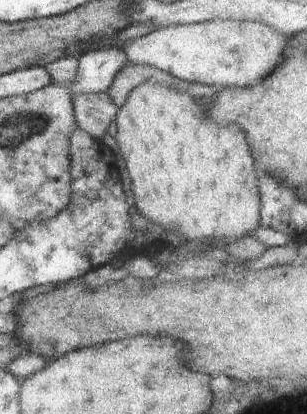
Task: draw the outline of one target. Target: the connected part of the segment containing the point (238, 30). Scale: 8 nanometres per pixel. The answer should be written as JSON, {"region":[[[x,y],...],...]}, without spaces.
{"region":[[[214,19],[159,28],[141,39],[127,41],[123,51],[129,64],[151,65],[181,81],[235,87],[259,83],[263,75],[269,75],[275,63],[281,63],[279,57],[291,37],[257,21]]]}

